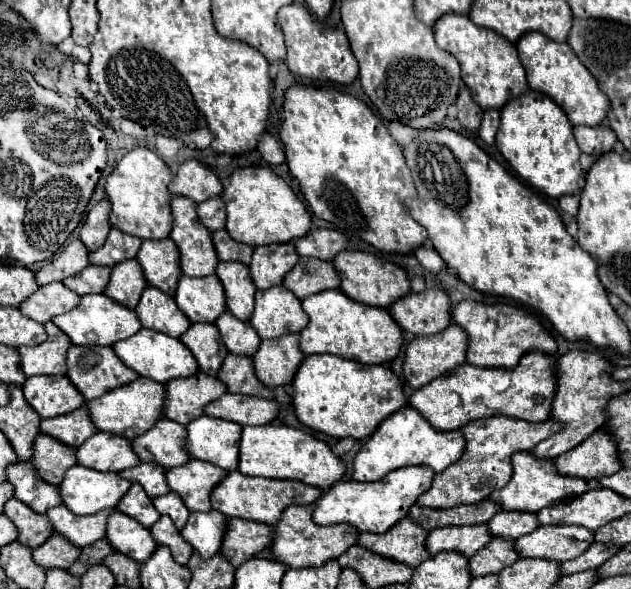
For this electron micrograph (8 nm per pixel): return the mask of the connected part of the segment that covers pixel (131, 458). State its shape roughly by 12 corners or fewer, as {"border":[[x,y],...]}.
{"border":[[93,434],[75,450],[77,464],[121,472],[139,464],[127,438]]}

